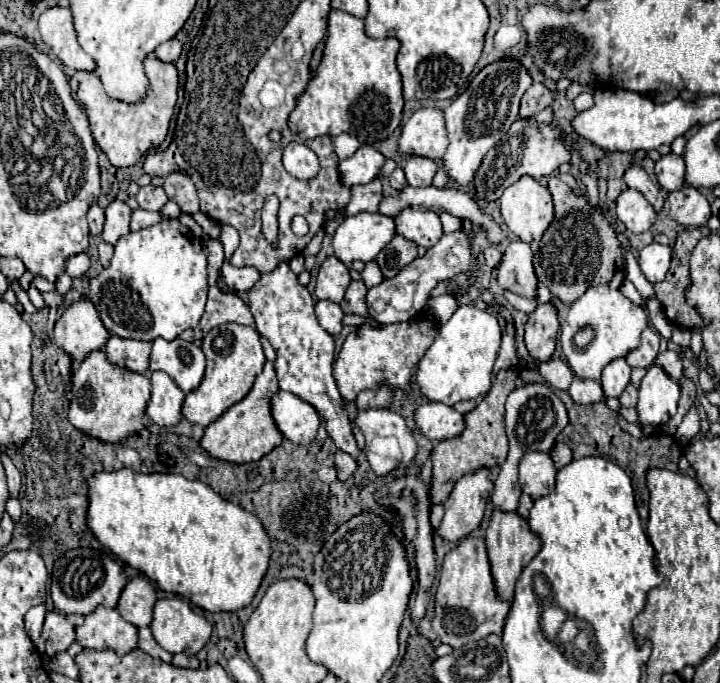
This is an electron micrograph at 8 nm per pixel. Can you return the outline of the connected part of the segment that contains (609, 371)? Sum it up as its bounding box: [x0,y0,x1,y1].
[600,358,630,398]

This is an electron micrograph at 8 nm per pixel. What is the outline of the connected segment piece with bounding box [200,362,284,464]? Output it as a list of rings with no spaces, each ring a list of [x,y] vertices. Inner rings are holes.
[[[272,362],[264,364],[264,370],[256,376],[252,390],[230,410],[226,410],[216,422],[212,422],[200,440],[200,446],[218,460],[234,462],[234,464],[246,464],[256,462],[268,452],[272,452],[278,444],[282,444],[282,434],[278,432],[272,416],[270,416],[270,398],[278,392],[278,380]]]

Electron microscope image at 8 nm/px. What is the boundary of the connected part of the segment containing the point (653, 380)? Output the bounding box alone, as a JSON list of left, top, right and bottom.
[638,366,680,426]

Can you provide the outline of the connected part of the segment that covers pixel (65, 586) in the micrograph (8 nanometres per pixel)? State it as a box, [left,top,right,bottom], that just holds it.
[50,548,128,614]

